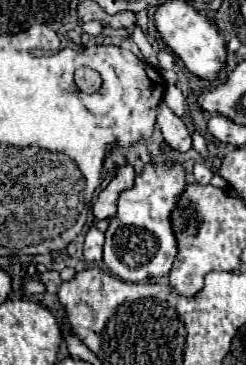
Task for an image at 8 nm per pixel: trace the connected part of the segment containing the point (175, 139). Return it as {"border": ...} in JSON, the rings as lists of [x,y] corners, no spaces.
{"border":[[[161,103],[159,105],[159,111],[157,111],[157,125],[161,127],[161,133],[163,133],[163,139],[177,151],[187,151],[191,149],[191,135],[185,127],[185,123],[173,115],[173,111]]]}

